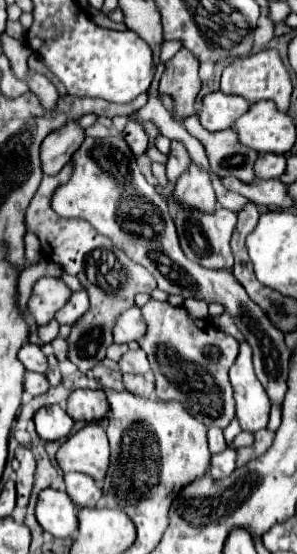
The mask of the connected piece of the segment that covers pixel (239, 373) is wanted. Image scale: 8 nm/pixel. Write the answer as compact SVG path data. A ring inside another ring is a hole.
M243 341L239 345L239 354L231 371L231 385L237 401L237 419L243 431L255 433L267 425L271 401L263 391L263 385L255 377L251 363L251 347Z

